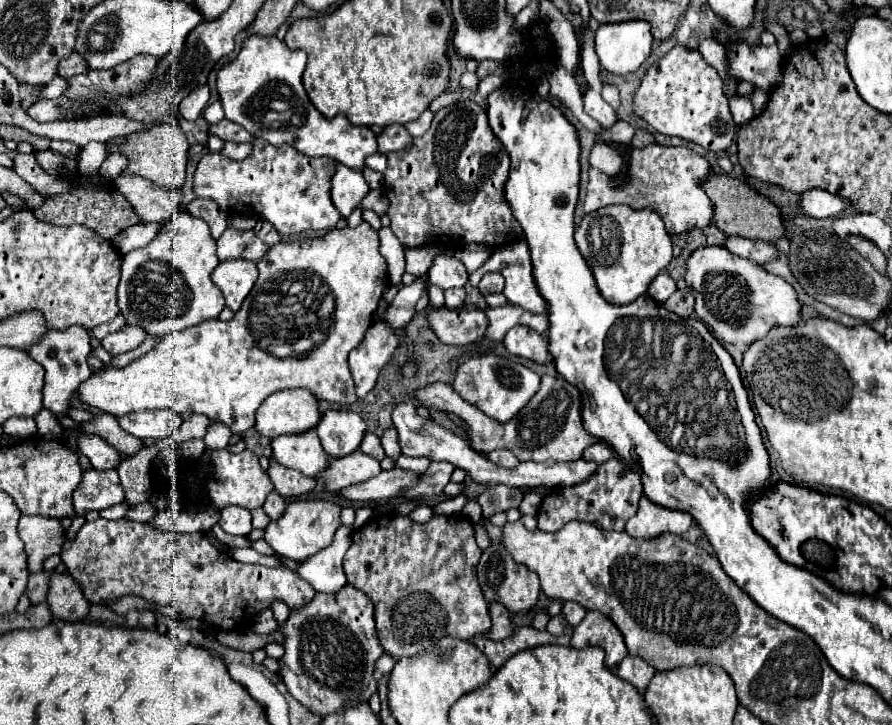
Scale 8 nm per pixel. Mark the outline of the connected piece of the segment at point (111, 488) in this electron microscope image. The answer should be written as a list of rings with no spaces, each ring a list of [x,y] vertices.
[[[88,470],[74,492],[74,512],[86,514],[90,510],[106,510],[124,502],[126,494],[116,470]]]

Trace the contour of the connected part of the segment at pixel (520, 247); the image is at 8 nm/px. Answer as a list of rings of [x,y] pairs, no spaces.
[[[526,240],[496,248],[484,266],[470,274],[470,284],[476,286],[486,272],[500,272],[504,276],[504,296],[510,304],[522,306],[524,310],[546,310],[544,298],[540,296],[532,274],[532,260]]]

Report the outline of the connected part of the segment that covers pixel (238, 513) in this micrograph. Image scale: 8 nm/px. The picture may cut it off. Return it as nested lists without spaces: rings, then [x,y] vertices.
[[[226,506],[226,508],[222,508],[222,512],[220,512],[218,524],[220,524],[222,530],[228,532],[228,534],[248,536],[250,530],[252,530],[250,520],[252,520],[252,518],[250,518],[250,512],[248,512],[248,510],[238,508],[238,506]]]

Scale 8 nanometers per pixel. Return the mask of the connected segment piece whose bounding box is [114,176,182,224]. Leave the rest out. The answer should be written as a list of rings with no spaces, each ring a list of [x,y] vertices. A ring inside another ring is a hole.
[[[118,176],[114,180],[118,186],[118,192],[132,204],[136,216],[144,224],[162,222],[170,218],[174,212],[180,210],[182,192],[180,190],[160,190],[156,186],[150,186],[144,178],[138,176]]]

